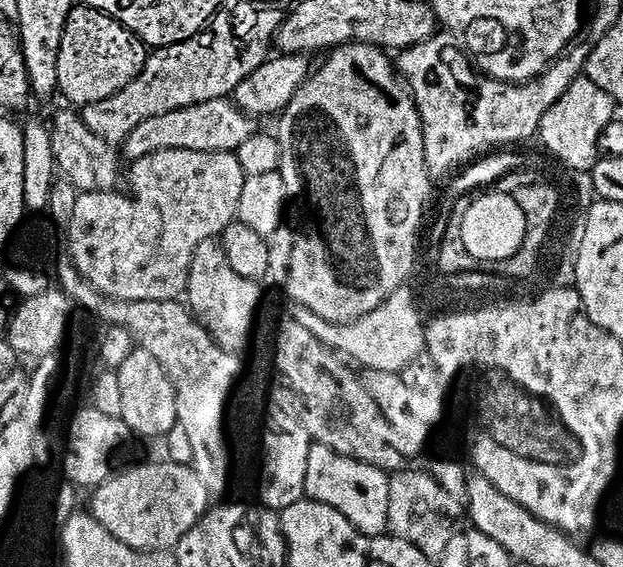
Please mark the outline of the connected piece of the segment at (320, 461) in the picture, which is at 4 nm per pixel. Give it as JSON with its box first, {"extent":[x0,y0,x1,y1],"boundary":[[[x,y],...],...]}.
{"extent":[304,440,390,534],"boundary":[[[318,440],[309,444],[304,496],[339,509],[366,534],[382,534],[386,530],[390,476],[356,456],[334,450],[330,442]]]}

